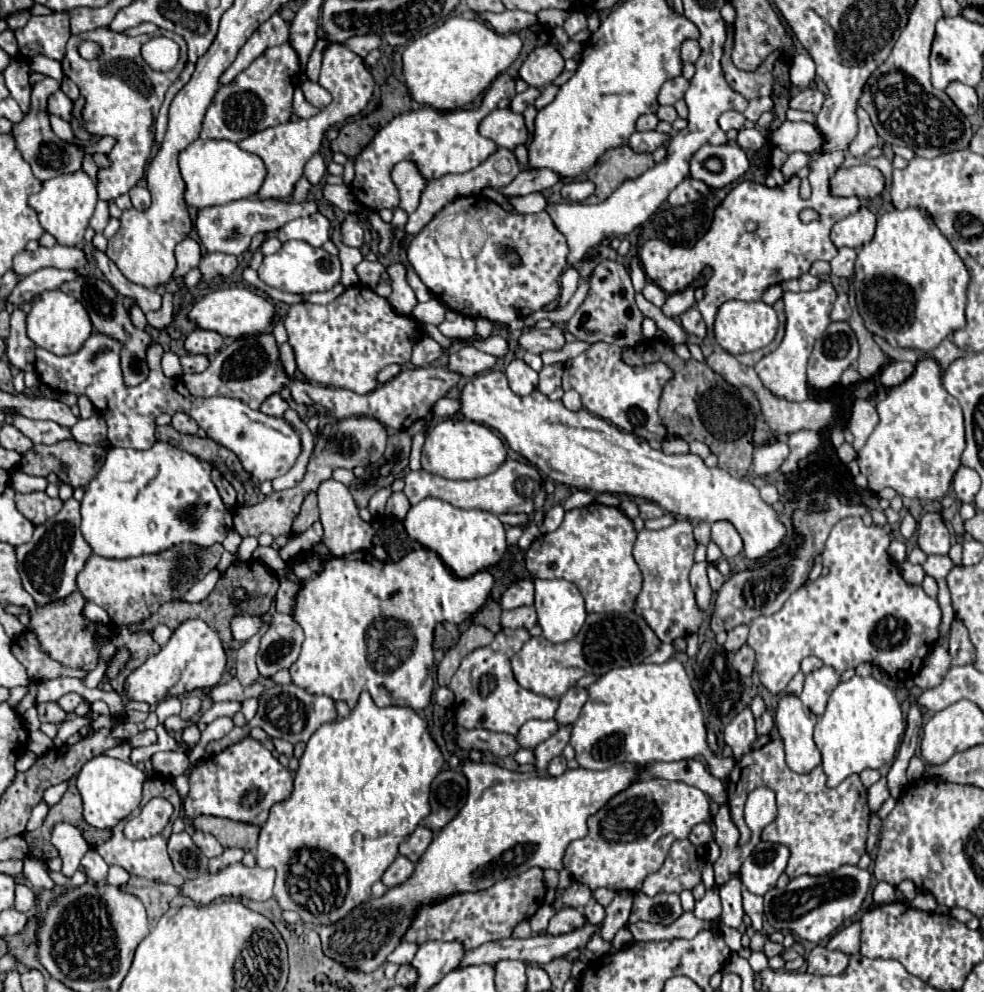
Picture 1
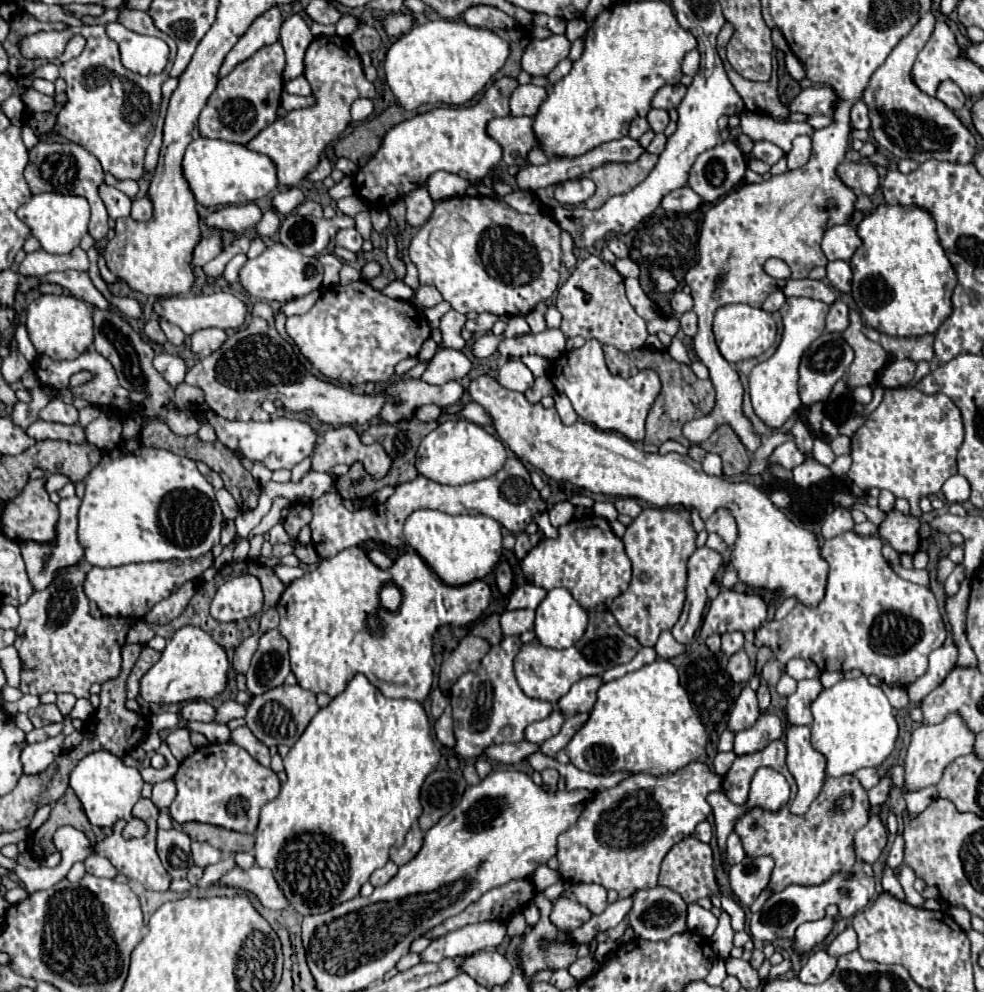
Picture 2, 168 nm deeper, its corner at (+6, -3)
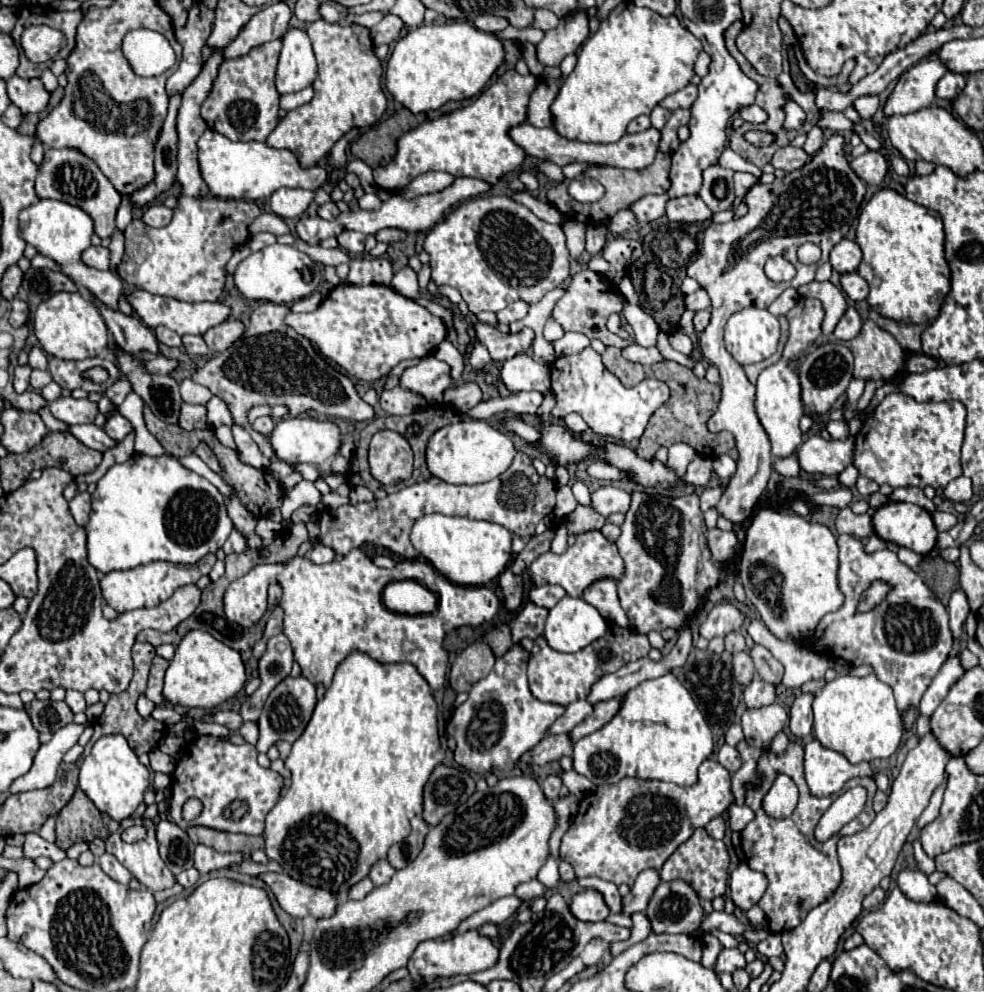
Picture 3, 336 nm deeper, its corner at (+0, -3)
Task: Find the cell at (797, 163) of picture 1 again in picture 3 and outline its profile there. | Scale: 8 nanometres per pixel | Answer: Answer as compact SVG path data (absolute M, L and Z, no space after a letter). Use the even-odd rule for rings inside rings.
M813 127L813 129L807 133L807 141L805 141L805 145L803 145L803 151L805 151L809 157L813 157L813 155L821 149L821 145L823 145L823 131L821 131L819 127Z

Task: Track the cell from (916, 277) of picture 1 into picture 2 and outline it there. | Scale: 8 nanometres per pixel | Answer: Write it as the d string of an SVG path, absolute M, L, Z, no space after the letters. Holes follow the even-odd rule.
M879 205L877 209L873 209L869 215L863 217L863 221L857 225L857 235L859 239L863 241L861 247L857 249L857 253L853 255L851 259L851 271L853 271L853 299L861 311L861 315L865 317L865 323L873 329L881 329L881 333L893 333L893 337L915 337L915 335L921 335L921 333L935 333L937 331L937 325L941 325L941 321L945 321L945 317L949 317L951 313L951 293L957 285L957 275L939 243L939 237L937 237L937 231L935 231L935 221L933 217L921 209L921 207L903 207L903 205Z

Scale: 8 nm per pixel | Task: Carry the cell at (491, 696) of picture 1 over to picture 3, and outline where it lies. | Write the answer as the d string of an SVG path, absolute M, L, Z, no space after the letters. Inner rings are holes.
M515 643L505 655L497 657L491 673L477 681L467 701L453 711L447 733L457 741L455 761L467 771L483 775L493 767L501 771L513 769L519 757L535 747L547 735L547 727L563 715L565 707L539 701L531 695L527 685L527 661L529 651Z

